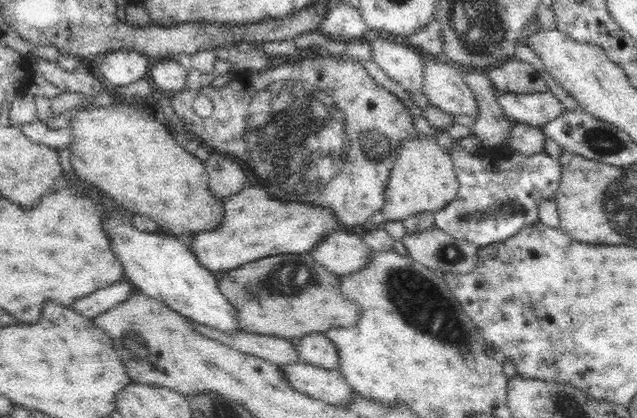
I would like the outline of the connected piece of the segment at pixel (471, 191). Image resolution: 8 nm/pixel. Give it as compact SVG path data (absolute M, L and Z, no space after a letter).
M454 139L452 148L446 150L457 173L459 189L455 199L435 212L435 225L456 240L468 241L478 247L502 242L517 235L522 228L538 221L538 206L544 198L555 198L561 179L559 159L551 158L546 151L533 155L500 153L498 149L484 148L481 154L472 155Z

